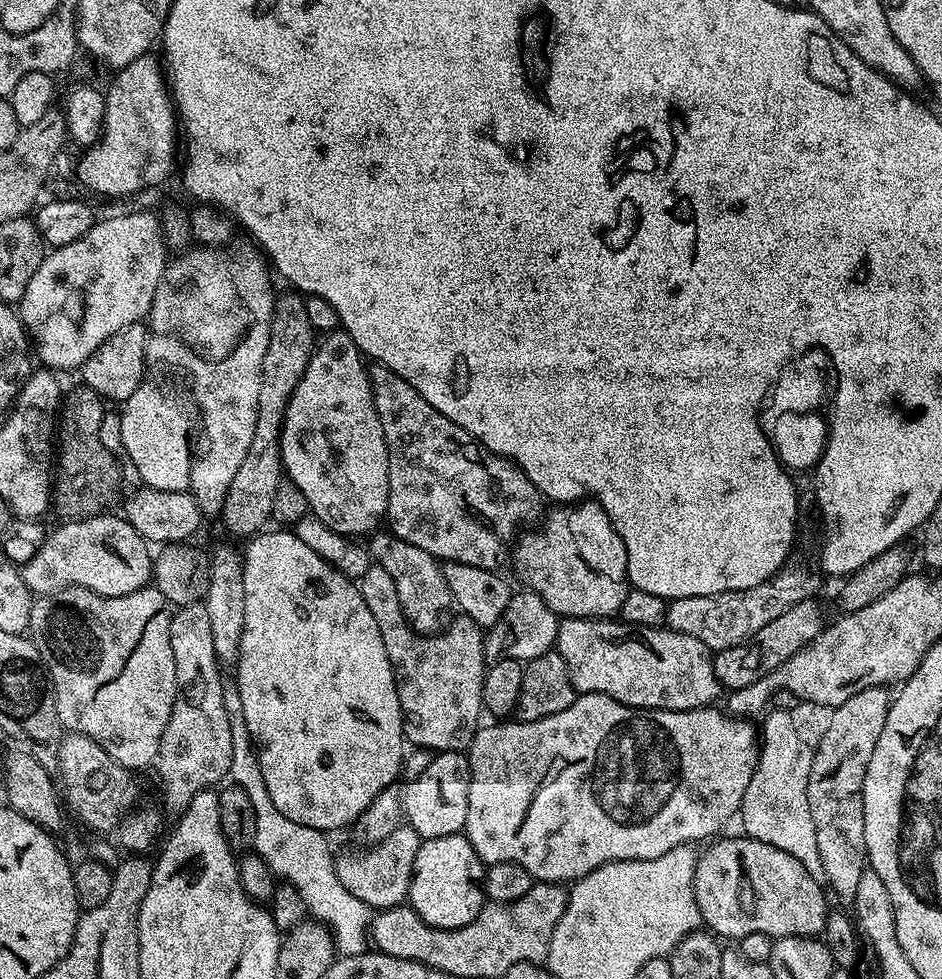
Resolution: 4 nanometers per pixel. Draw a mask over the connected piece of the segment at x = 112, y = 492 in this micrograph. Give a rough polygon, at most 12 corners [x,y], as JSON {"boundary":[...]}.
{"boundary":[[103,397],[65,399],[56,431],[61,519],[109,508],[122,484],[100,441]]}

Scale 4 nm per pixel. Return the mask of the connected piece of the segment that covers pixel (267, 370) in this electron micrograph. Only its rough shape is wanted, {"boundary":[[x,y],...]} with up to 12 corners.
{"boundary":[[303,297],[273,303],[258,400],[288,403],[316,346]]}

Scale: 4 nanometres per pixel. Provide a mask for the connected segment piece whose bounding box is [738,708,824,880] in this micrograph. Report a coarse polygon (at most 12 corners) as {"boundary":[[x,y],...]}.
{"boundary":[[787,709],[763,717],[738,818],[824,867],[807,795],[814,750]]}

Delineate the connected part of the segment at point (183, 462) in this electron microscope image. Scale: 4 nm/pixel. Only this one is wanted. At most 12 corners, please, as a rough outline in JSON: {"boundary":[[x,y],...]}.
{"boundary":[[148,378],[118,413],[123,455],[150,488],[185,491],[188,412]]}

